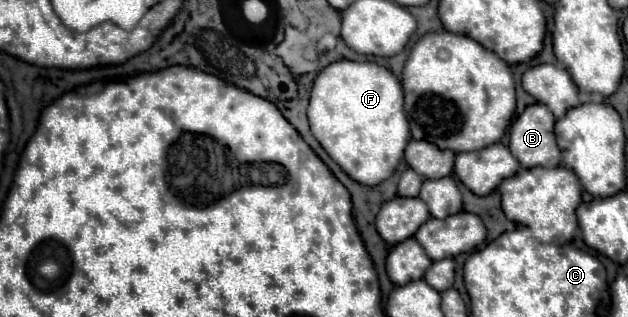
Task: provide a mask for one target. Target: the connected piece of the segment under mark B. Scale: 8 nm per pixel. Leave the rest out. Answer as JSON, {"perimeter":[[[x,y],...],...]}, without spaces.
{"perimeter":[[[544,104],[528,106],[510,128],[510,152],[524,168],[560,164],[560,150],[554,138],[556,118]]]}

